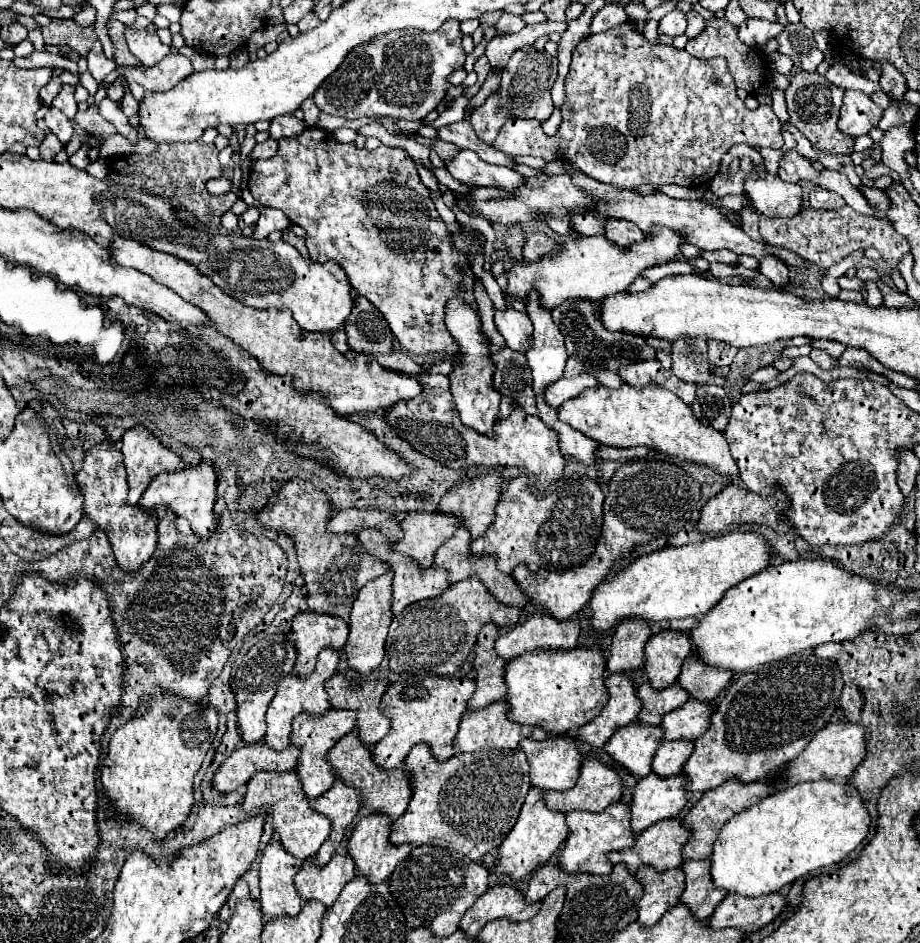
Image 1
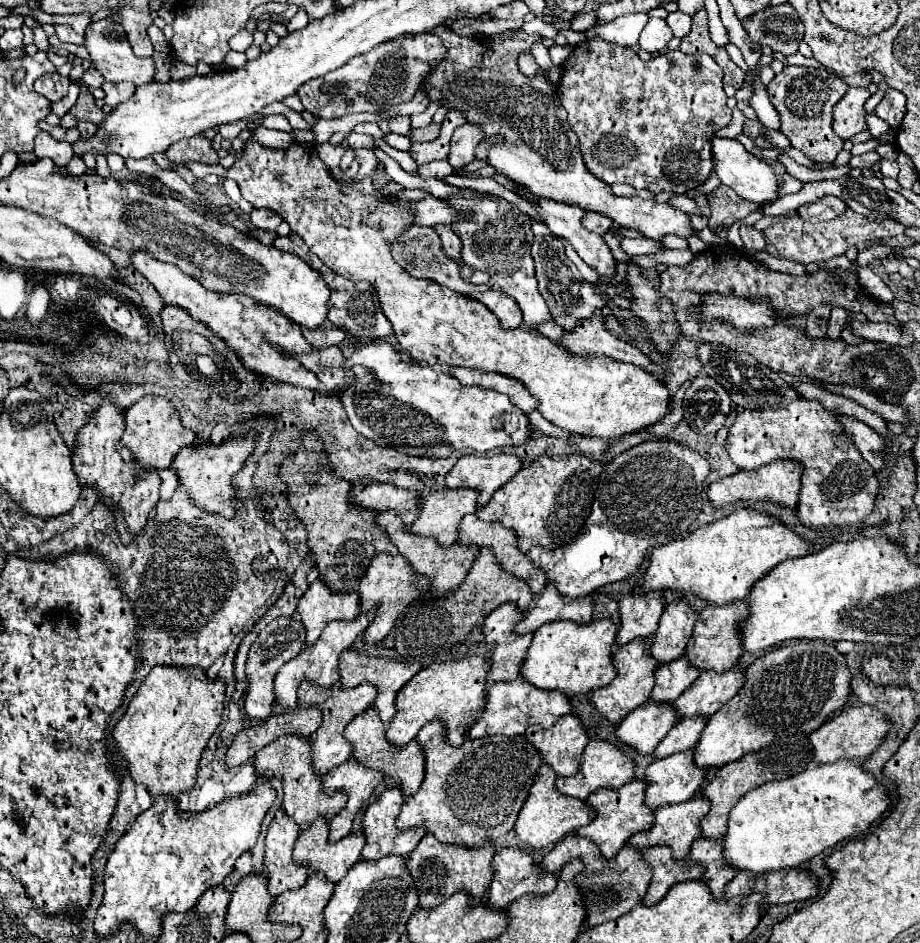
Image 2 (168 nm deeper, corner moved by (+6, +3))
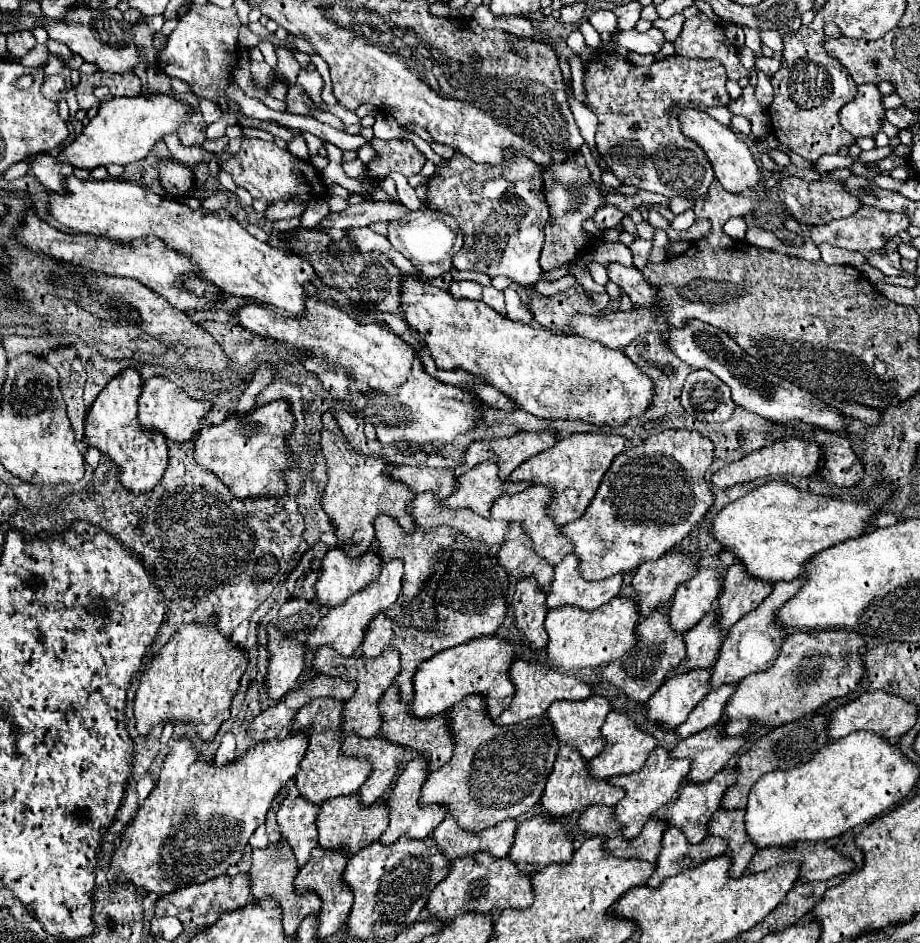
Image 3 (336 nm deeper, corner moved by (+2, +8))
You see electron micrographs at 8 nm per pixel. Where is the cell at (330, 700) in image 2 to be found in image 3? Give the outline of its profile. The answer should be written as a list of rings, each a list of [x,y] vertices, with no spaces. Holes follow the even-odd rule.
[[[326,645],[326,649],[318,649],[312,667],[316,673],[336,675],[336,677],[344,677],[348,681],[358,683],[358,691],[344,705],[344,725],[342,725],[344,733],[358,733],[360,737],[372,737],[374,733],[380,733],[382,715],[378,709],[378,701],[380,701],[382,693],[392,685],[394,677],[400,673],[398,649],[384,649],[382,655],[378,655],[378,657],[362,657],[362,655],[342,657],[340,653],[334,653],[334,649],[330,649],[330,645]]]

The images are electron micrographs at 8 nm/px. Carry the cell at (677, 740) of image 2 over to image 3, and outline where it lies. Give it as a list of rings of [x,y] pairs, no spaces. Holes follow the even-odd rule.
[[[720,685],[720,689],[712,689],[690,713],[690,717],[678,725],[678,737],[686,739],[698,731],[704,731],[706,727],[716,725],[724,715],[724,705],[736,691],[736,685]]]

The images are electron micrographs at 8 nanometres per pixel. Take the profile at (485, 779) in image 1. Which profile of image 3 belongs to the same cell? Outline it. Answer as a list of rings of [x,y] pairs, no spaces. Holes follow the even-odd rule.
[[[472,693],[470,697],[456,703],[448,717],[452,719],[450,729],[454,735],[454,757],[442,765],[438,771],[430,773],[428,781],[422,787],[422,805],[430,803],[444,803],[450,813],[456,817],[458,825],[466,831],[484,831],[498,821],[504,819],[522,819],[542,797],[544,785],[548,775],[552,773],[556,753],[560,747],[560,741],[554,733],[554,727],[550,725],[548,717],[536,717],[526,719],[514,725],[496,725],[494,719],[486,717],[486,701],[484,697],[478,697],[478,693]]]

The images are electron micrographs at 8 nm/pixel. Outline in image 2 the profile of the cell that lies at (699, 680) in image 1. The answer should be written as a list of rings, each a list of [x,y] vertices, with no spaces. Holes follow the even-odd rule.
[[[732,602],[726,606],[706,606],[696,620],[694,634],[688,640],[686,646],[686,658],[690,666],[702,670],[714,670],[714,672],[726,672],[736,666],[740,656],[744,654],[742,650],[742,640],[738,634],[738,620],[746,616],[746,606],[744,602]]]

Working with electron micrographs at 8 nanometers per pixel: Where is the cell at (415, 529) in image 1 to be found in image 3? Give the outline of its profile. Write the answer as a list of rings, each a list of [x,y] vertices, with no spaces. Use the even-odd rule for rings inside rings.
[[[482,461],[458,477],[458,489],[444,501],[446,507],[468,507],[482,517],[490,515],[490,505],[502,495],[514,495],[530,487],[528,481],[502,481],[492,461]]]

